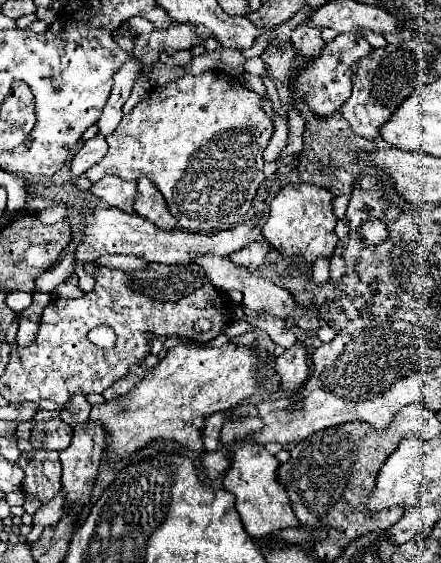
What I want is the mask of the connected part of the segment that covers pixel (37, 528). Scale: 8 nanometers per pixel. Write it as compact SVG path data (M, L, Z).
M59 491L55 499L51 499L47 505L43 505L35 515L33 515L33 529L31 533L25 537L27 543L35 543L37 537L41 535L41 531L47 525L57 525L59 519L63 517L63 505L65 505L65 491Z

